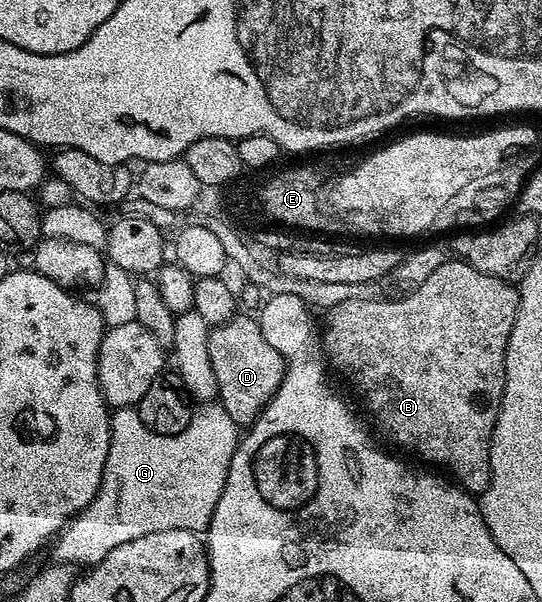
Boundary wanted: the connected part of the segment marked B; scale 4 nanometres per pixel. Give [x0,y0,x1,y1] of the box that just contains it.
[323,259,521,494]

